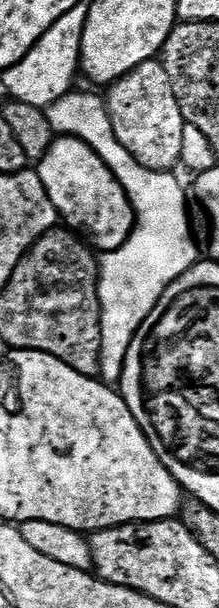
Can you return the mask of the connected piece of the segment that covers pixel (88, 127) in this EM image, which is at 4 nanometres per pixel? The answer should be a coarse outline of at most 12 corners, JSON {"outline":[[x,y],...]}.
{"outline":[[102,94],[45,114],[109,165],[135,210],[99,259],[102,382],[137,329],[201,255],[177,174],[145,168]]}

